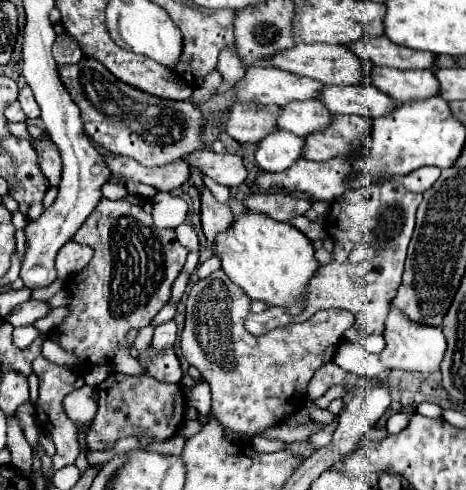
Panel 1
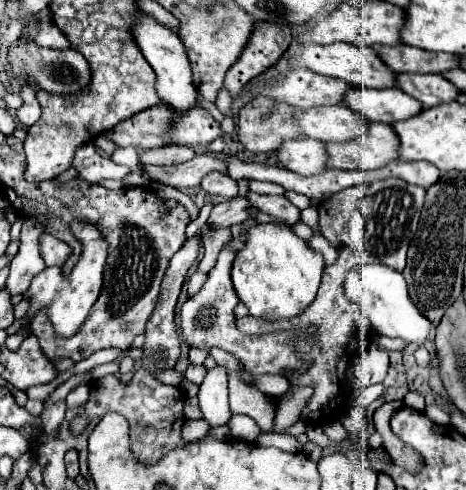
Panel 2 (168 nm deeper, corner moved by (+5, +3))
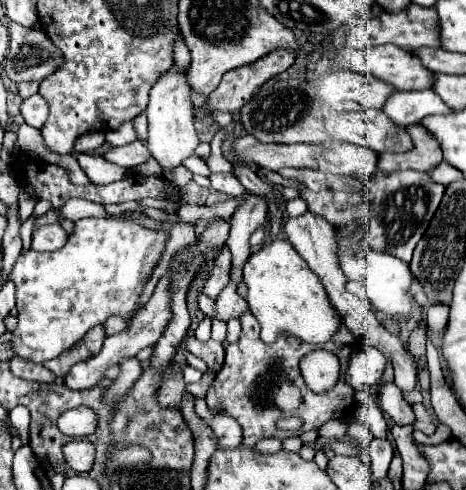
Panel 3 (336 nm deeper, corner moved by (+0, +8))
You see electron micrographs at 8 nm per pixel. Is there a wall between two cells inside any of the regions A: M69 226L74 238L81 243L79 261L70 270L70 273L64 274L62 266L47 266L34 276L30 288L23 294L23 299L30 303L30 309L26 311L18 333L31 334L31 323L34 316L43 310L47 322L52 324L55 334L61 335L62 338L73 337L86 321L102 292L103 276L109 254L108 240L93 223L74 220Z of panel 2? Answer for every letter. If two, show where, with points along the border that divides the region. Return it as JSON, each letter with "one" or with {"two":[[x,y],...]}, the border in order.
{"A":"one"}

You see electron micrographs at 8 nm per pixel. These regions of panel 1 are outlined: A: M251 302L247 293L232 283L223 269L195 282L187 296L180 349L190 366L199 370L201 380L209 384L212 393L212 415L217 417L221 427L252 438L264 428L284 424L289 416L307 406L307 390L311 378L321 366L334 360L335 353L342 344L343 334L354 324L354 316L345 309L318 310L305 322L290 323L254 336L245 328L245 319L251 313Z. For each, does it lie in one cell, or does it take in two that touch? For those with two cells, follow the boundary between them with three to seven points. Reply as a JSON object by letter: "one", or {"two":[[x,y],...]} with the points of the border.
{"A":"one"}

